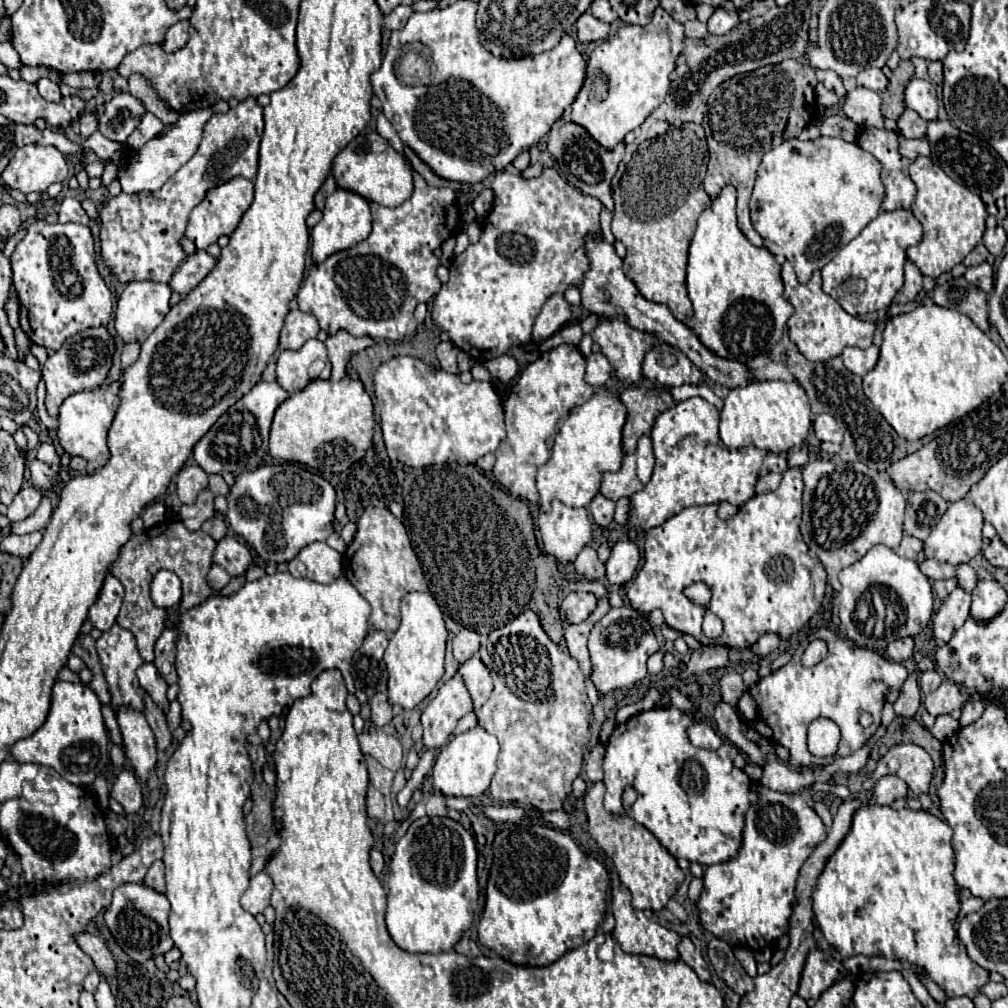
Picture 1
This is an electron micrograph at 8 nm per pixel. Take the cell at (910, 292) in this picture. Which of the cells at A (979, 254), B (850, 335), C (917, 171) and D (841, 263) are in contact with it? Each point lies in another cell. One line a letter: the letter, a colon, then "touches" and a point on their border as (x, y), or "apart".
A: apart
B: apart
C: touches (917, 267)
D: touches (903, 280)

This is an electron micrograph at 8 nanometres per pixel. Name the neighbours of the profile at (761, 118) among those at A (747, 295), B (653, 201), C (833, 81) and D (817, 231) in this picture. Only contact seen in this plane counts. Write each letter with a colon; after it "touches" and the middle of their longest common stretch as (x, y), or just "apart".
A: touches (736, 216)
B: touches (703, 187)
C: touches (815, 75)
D: touches (750, 199)

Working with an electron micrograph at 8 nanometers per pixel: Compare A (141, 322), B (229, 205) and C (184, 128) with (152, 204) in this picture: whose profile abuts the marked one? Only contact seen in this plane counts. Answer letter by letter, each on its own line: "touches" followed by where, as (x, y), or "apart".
A: touches (149, 281)
B: touches (205, 196)
C: touches (178, 169)

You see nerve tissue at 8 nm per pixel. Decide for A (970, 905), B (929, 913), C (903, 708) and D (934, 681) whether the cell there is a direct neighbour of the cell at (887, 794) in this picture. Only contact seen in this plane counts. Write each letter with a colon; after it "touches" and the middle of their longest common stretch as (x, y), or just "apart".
A: apart
B: touches (881, 804)
C: apart
D: apart

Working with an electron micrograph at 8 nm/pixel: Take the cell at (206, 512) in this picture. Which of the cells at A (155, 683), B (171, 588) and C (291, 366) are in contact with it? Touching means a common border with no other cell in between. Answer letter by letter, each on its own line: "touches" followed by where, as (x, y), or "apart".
A: apart
B: apart
C: apart

